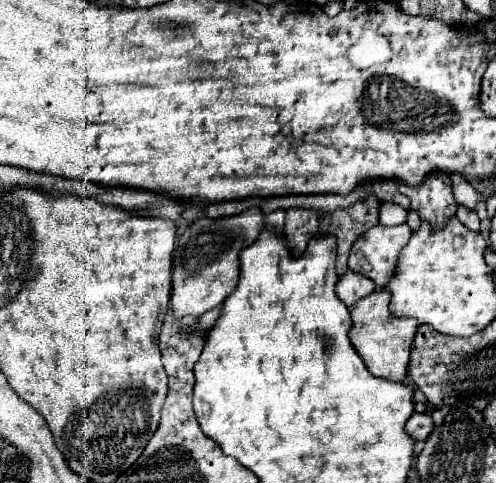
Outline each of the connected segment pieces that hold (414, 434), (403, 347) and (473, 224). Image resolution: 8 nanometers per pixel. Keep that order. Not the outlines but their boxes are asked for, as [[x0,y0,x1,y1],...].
[[406,414,432,440],[350,290,420,382],[456,204,480,230]]

